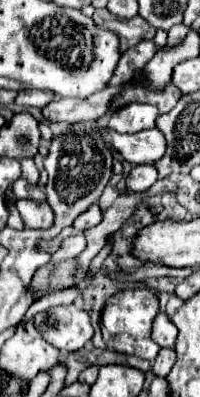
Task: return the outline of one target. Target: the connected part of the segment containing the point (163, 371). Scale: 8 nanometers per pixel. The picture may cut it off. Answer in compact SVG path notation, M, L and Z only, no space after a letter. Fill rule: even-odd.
M161 348L155 364L153 364L153 374L155 376L167 376L175 364L177 356L175 356L175 350L173 348Z

